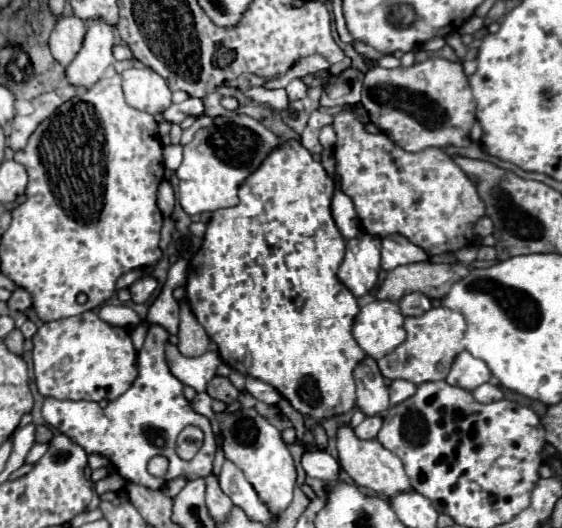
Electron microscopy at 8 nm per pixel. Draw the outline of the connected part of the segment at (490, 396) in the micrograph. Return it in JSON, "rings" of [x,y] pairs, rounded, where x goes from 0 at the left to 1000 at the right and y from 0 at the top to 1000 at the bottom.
{"rings":[[[872,725],[854,729],[851,737],[843,737],[843,741],[840,741],[840,748],[843,748],[843,756],[847,756],[847,759],[854,759],[854,763],[879,763],[879,759],[897,756],[897,748],[893,748],[890,733],[872,729]]]}

